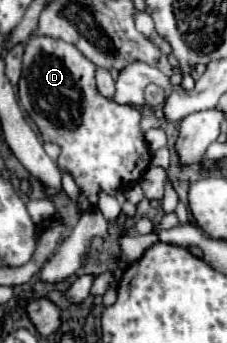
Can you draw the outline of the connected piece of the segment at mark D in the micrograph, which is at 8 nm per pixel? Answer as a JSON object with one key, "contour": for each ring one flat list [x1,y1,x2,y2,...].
{"contour":[[33,35,25,45,23,65,25,67,17,85,19,103,27,111,29,119,37,125,41,139,61,147,57,165,63,173,69,173,75,179,87,201,97,205,101,191,115,197,125,187,135,185,151,163,151,151,145,141,145,133,141,131,141,109,135,109,133,105,117,105,113,99,103,97,95,85,95,65,71,43]]}

